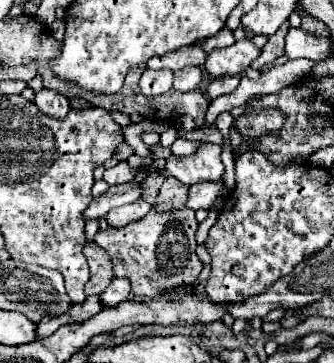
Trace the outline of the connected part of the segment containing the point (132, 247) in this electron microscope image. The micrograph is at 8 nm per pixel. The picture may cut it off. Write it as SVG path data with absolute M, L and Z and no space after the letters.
M162 171L148 173L148 177L140 183L142 199L152 205L146 217L120 229L108 227L94 237L94 243L98 243L110 253L114 275L130 279L132 293L142 297L156 297L158 293L172 291L178 285L194 283L202 271L202 261L196 255L198 221L194 217L194 211L188 207L182 207L180 211L158 211L156 195L160 193L162 183Z

